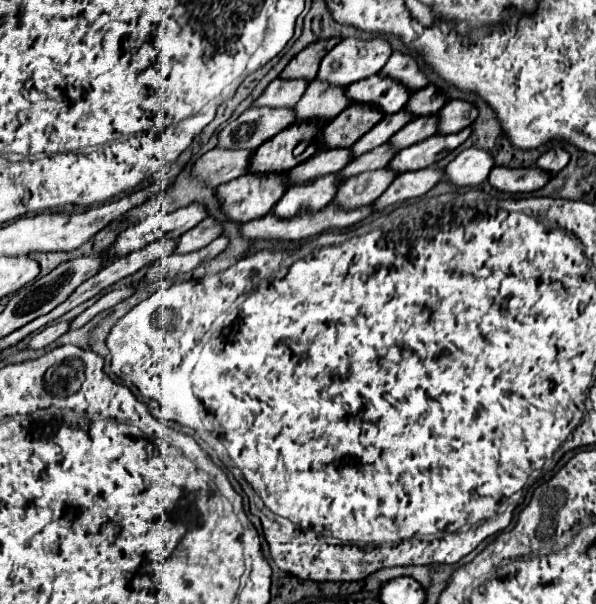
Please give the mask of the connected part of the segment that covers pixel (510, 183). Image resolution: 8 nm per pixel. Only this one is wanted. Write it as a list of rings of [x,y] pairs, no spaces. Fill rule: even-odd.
[[[492,168],[488,182],[492,188],[508,194],[516,192],[534,192],[548,182],[548,174],[540,172],[538,168]]]

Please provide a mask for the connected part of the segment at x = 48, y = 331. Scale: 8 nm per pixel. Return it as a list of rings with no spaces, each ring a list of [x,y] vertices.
[[[68,322],[48,324],[44,330],[40,330],[38,334],[32,336],[28,348],[32,348],[32,350],[42,350],[42,348],[46,348],[48,344],[52,344],[56,338],[60,338],[64,332],[68,332]]]

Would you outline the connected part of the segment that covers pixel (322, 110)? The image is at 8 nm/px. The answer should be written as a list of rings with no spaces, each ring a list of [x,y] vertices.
[[[314,80],[308,84],[304,96],[294,106],[296,122],[330,122],[348,106],[344,100],[344,88],[330,88],[322,80]]]

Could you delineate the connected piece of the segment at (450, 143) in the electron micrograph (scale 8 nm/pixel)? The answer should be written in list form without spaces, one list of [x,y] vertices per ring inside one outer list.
[[[464,128],[456,134],[448,134],[448,136],[430,136],[428,140],[422,140],[418,144],[414,144],[412,148],[404,148],[400,150],[390,164],[386,166],[392,172],[410,172],[410,170],[422,170],[428,168],[432,164],[436,164],[438,160],[442,160],[444,156],[448,156],[454,148],[458,148],[468,136],[470,136],[470,128]]]

